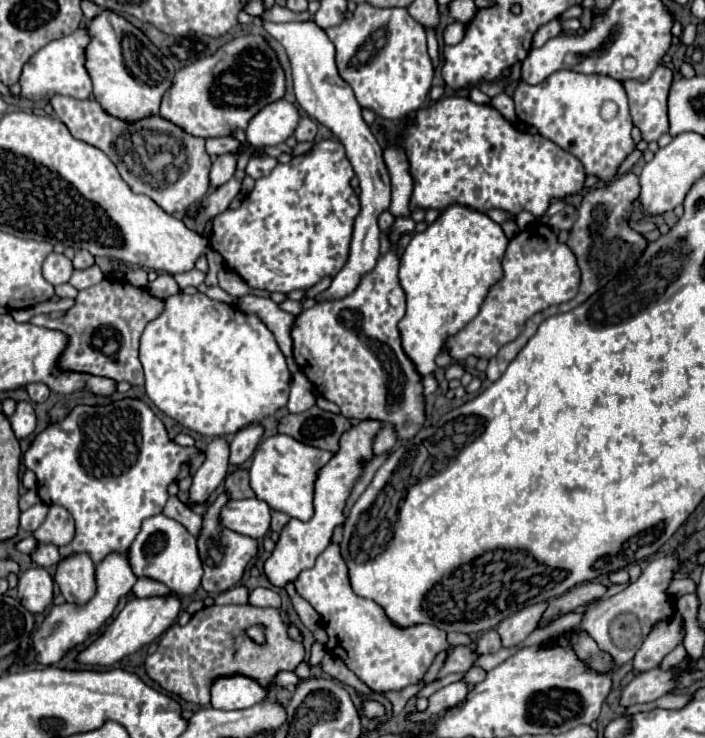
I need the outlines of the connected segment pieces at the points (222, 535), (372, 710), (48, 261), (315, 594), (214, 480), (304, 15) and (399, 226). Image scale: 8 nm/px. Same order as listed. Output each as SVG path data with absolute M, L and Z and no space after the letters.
M221 492L211 504L209 508L205 510L203 514L203 524L201 524L201 530L199 530L199 536L197 536L197 548L199 548L199 558L203 562L203 570L205 570L205 576L203 576L203 582L201 586L211 594L211 596L217 596L233 586L237 586L237 582L243 578L243 572L245 568L249 566L249 562L257 556L257 550L259 550L259 544L257 540L249 538L249 536L243 536L239 532L233 532L229 528L225 528L221 524L221 508L229 502L229 494L227 492Z
M369 700L369 702L363 704L363 714L365 714L367 718L381 718L381 716L385 714L385 708L383 708L379 702Z
M51 252L45 258L45 262L43 262L43 276L53 286L67 282L71 278L71 274L73 274L73 264L71 264L71 260L65 254Z
M339 544L329 548L317 558L315 566L303 570L295 588L321 616L329 634L327 652L341 658L349 670L353 670L371 690L403 690L409 684L419 684L431 666L437 652L447 650L447 634L429 624L417 624L411 628L395 628L385 616L383 608L373 600L359 598L349 584L347 566L341 558Z
M215 438L205 450L205 460L193 474L191 504L203 504L209 494L225 480L229 472L229 442L225 438Z
M273 4L269 10L265 10L261 14L261 18L269 20L269 22L302 22L303 20L313 20L313 15L309 11L295 14L285 6Z
M397 218L397 220L395 220L395 226L393 226L393 230L391 230L391 238L389 238L391 244L395 246L401 234L413 232L413 230L415 230L415 222L413 222L411 218Z

